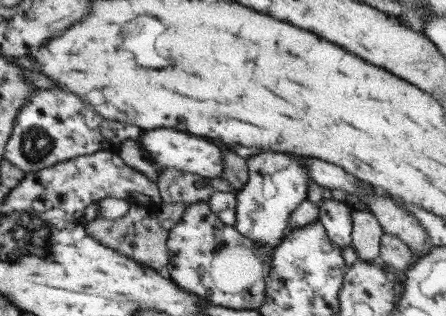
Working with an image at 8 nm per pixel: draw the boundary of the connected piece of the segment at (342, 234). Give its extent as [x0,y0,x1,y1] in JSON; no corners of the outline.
[317,196,352,250]

